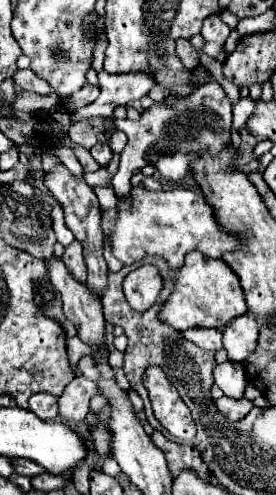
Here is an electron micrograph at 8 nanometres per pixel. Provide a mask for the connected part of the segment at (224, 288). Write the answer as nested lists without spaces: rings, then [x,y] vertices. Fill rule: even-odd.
[[[191,251],[185,257],[183,267],[175,271],[173,281],[175,281],[173,293],[163,303],[159,319],[173,327],[175,331],[187,331],[191,327],[223,329],[229,321],[249,311],[245,305],[239,279],[235,277],[235,273],[231,273],[231,269],[227,269],[227,263],[221,259],[209,259],[203,257],[203,253],[199,251]]]

